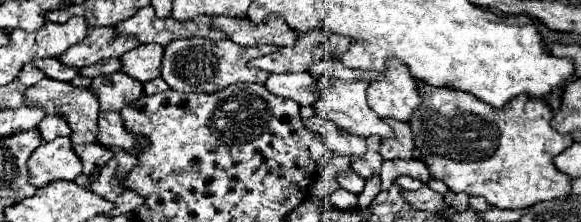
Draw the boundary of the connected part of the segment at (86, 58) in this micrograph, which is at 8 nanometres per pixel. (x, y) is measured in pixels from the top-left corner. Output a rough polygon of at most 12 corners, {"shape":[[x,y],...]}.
{"shape":[[91,28],[81,44],[61,56],[67,66],[83,68],[119,58],[137,46],[137,36],[115,28]]}

